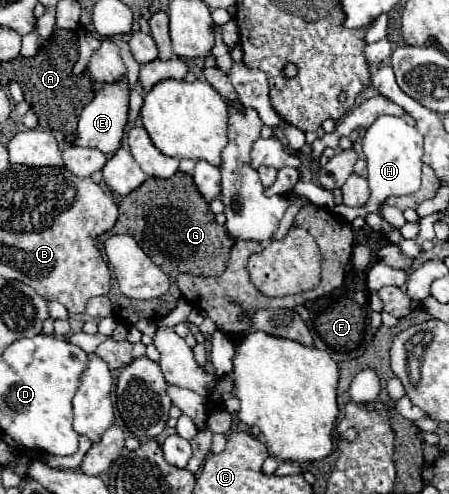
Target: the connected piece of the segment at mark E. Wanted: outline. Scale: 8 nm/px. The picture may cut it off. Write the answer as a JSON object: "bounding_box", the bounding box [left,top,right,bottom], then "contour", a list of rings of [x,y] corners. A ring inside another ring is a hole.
{"bounding_box":[66,80,130,156],"contour":[[[120,80],[116,84],[104,84],[102,90],[94,96],[94,100],[82,110],[76,132],[72,140],[66,142],[66,146],[92,146],[92,148],[96,146],[106,156],[114,154],[120,148],[124,126],[128,122],[128,94],[130,90],[128,90],[126,80]]]}

